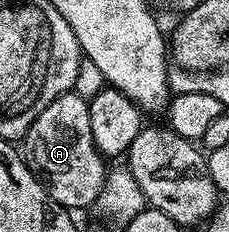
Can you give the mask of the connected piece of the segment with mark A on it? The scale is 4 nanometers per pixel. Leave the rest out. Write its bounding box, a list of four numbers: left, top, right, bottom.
[20,92,108,210]

